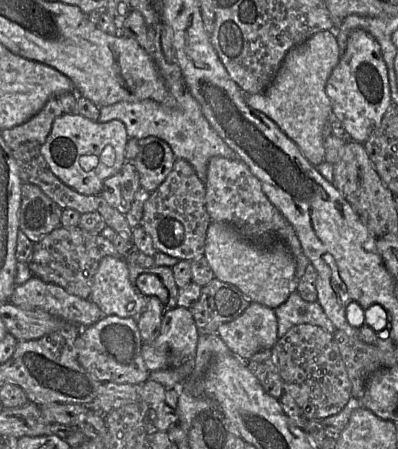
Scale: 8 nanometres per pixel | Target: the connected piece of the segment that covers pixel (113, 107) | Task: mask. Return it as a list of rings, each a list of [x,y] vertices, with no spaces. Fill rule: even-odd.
[[[162,62],[160,71],[170,96],[162,103],[153,100],[141,102],[118,102],[100,107],[99,122],[120,120],[125,124],[130,138],[137,140],[153,136],[164,140],[172,149],[176,159],[188,161],[198,178],[205,183],[208,163],[213,157],[237,158],[235,152],[211,127],[203,115],[199,103],[188,90],[177,63]]]

